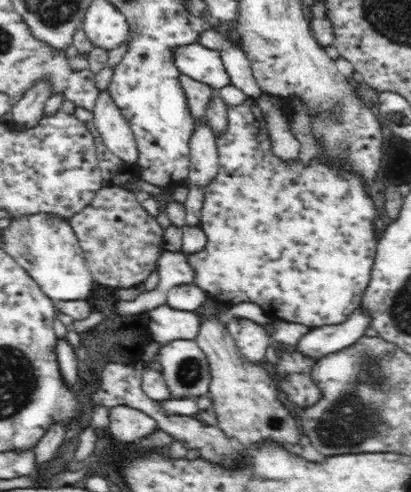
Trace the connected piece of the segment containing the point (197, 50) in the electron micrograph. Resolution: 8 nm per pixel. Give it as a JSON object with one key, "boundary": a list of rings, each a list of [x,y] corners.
{"boundary":[[[198,43],[180,46],[174,52],[174,63],[182,75],[220,89],[231,82],[224,68],[220,51],[206,48]]]}

